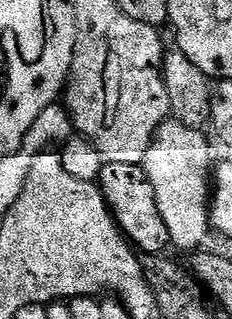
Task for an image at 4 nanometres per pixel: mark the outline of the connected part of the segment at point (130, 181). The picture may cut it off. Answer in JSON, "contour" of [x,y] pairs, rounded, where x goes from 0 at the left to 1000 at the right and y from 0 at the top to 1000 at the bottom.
{"contour":[[[448,508],[427,589],[526,730],[612,796],[707,796],[711,777],[733,777],[720,699],[703,699],[685,636],[668,636],[668,599],[651,599],[651,574],[608,517]]]}

